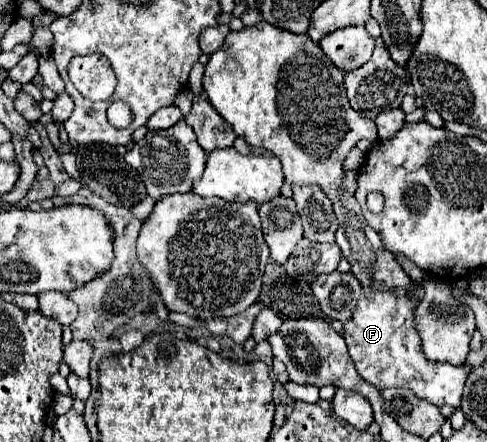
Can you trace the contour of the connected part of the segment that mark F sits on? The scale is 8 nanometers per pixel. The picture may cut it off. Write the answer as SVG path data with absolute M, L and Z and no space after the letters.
M365 290L357 302L353 318L345 322L343 338L349 348L349 356L357 366L357 372L363 380L373 384L375 388L407 388L419 398L435 404L435 406L461 406L463 384L469 376L467 366L451 366L441 362L429 362L421 352L421 340L417 336L413 324L413 310L417 302L413 302L405 290L395 292L375 292Z

